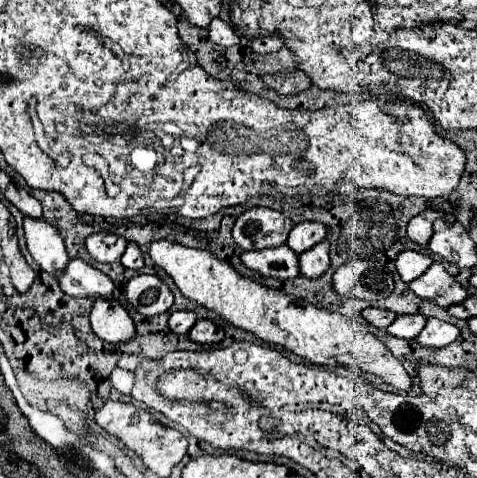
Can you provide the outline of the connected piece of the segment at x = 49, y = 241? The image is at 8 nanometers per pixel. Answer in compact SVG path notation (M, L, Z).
M28 216L24 218L24 234L28 252L40 264L40 268L52 276L58 276L58 272L62 272L70 260L60 230L46 218Z

